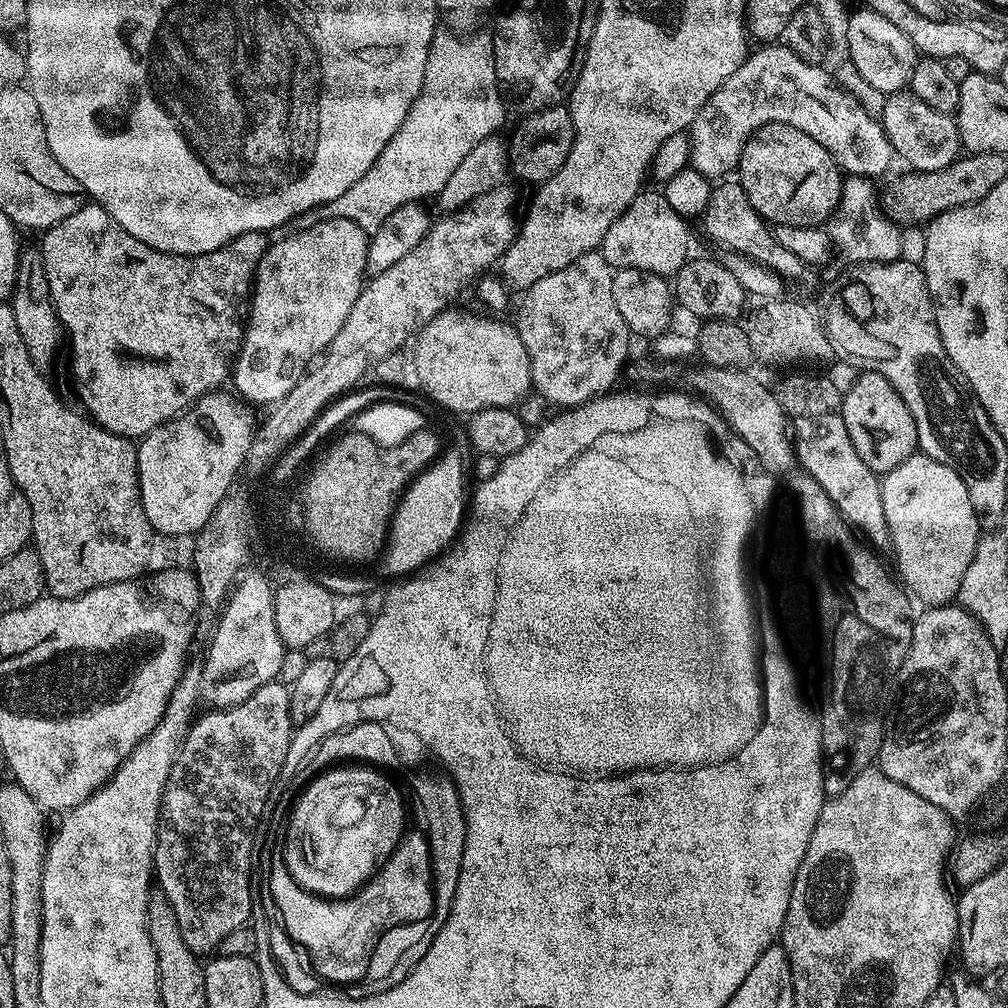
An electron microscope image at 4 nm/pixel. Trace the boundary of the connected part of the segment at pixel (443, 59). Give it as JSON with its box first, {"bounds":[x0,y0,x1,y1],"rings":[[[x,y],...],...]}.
{"bounds":[271,31,505,242],"rings":[[[437,31],[436,37],[432,39],[430,54],[426,58],[426,78],[422,82],[422,90],[414,106],[410,106],[410,114],[406,114],[402,126],[386,144],[386,150],[377,158],[374,166],[370,166],[370,170],[366,170],[366,174],[362,174],[362,178],[358,178],[358,182],[354,182],[354,186],[350,186],[350,190],[346,190],[342,198],[334,198],[334,202],[323,204],[320,208],[311,208],[309,212],[296,216],[290,223],[272,229],[271,242],[282,242],[282,238],[286,238],[291,232],[301,232],[304,228],[334,218],[346,218],[371,234],[400,206],[427,201],[427,196],[428,199],[436,197],[442,186],[446,186],[450,174],[454,174],[455,168],[462,163],[462,158],[466,158],[466,154],[470,154],[470,150],[474,150],[478,142],[501,131],[499,128],[504,120],[503,103],[505,101],[502,99],[502,89],[494,66],[491,35],[487,31],[476,32],[473,36],[455,36],[452,32]]]}

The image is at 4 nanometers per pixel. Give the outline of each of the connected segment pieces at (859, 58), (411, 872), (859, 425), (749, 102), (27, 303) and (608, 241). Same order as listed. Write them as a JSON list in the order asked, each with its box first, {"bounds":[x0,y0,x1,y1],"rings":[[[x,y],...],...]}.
[{"bounds":[846,6,918,93],"rings":[[[863,6],[857,7],[849,18],[847,27],[846,49],[847,59],[858,68],[859,74],[866,78],[875,89],[884,93],[905,91],[912,79],[912,71],[918,59],[916,47],[898,30],[898,26],[892,25],[882,14],[874,14],[874,10]]]},{"bounds":[266,830,432,984],"rings":[[[411,830],[405,831],[400,841],[398,842],[396,849],[389,854],[388,859],[384,863],[380,864],[379,868],[372,875],[372,879],[367,881],[363,887],[359,888],[357,892],[353,892],[352,895],[346,896],[343,899],[328,899],[325,896],[316,895],[313,892],[308,892],[294,877],[291,876],[290,870],[287,869],[287,863],[284,860],[283,851],[276,850],[276,853],[272,856],[272,865],[268,868],[268,885],[266,885],[266,891],[270,897],[271,903],[280,911],[278,916],[279,923],[284,925],[284,928],[288,932],[288,937],[296,944],[301,944],[303,948],[308,949],[308,953],[312,955],[312,964],[323,964],[324,968],[318,974],[321,981],[329,980],[332,984],[352,984],[355,982],[363,981],[364,977],[368,975],[368,967],[370,966],[370,958],[374,954],[374,946],[378,946],[378,938],[382,938],[382,934],[393,930],[403,929],[409,924],[414,922],[422,922],[427,920],[432,915],[432,859],[430,858],[430,850],[428,849],[428,838],[423,831],[411,832]]]},{"bounds":[842,371,918,474],"rings":[[[861,371],[860,376],[843,393],[842,418],[854,442],[854,450],[862,457],[862,462],[878,474],[883,474],[902,466],[906,458],[917,455],[918,430],[906,402],[894,390],[894,386],[877,372]]]},{"bounds":[690,42,894,178],"rings":[[[772,42],[760,47],[762,48],[757,52],[756,49],[749,51],[742,66],[738,66],[738,70],[734,70],[734,74],[730,74],[730,78],[726,78],[726,82],[722,82],[722,86],[708,99],[707,109],[696,116],[690,129],[691,167],[709,178],[720,178],[716,176],[730,169],[733,171],[739,165],[741,152],[749,137],[763,125],[773,123],[790,124],[795,129],[810,134],[810,138],[814,138],[818,146],[826,149],[849,176],[877,178],[876,176],[882,175],[891,166],[894,153],[886,130],[880,125],[877,117],[871,116],[863,109],[858,98],[837,84],[831,71],[820,68],[824,66],[819,63],[798,58],[798,54],[794,54],[783,43]]]},{"bounds":[10,247,62,370],"rings":[[[25,247],[18,258],[18,270],[14,278],[14,286],[10,303],[14,310],[14,319],[18,321],[18,334],[22,334],[22,342],[26,342],[26,350],[41,370],[56,356],[56,347],[62,344],[60,319],[56,316],[56,307],[52,304],[50,286],[46,278],[46,266],[39,247]]]},{"bounds":[599,190,690,278],"rings":[[[641,190],[630,202],[630,206],[606,230],[606,238],[600,243],[599,252],[613,270],[633,268],[646,270],[665,278],[675,277],[681,267],[690,259],[688,252],[688,228],[685,217],[679,216],[666,202],[663,191]]]}]

